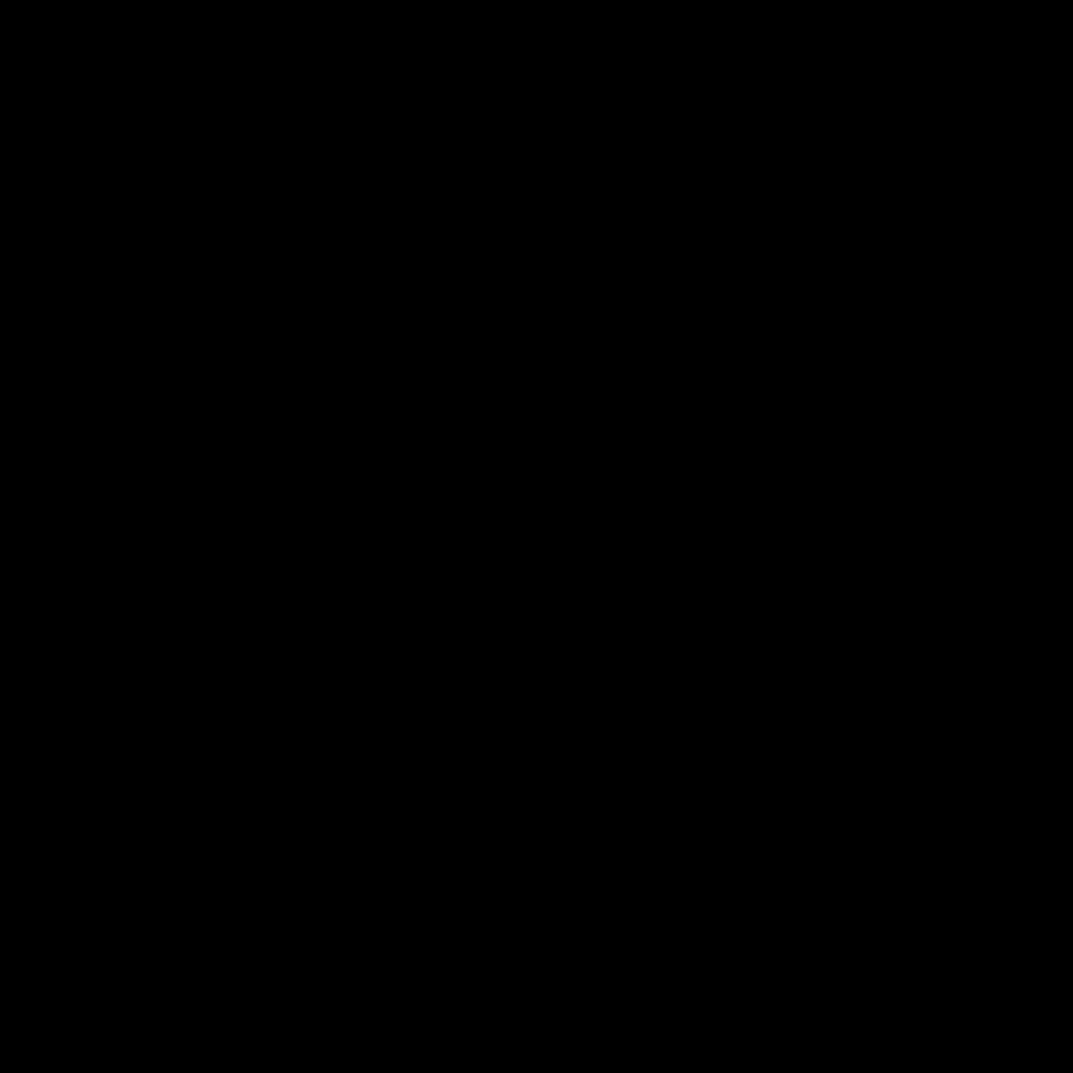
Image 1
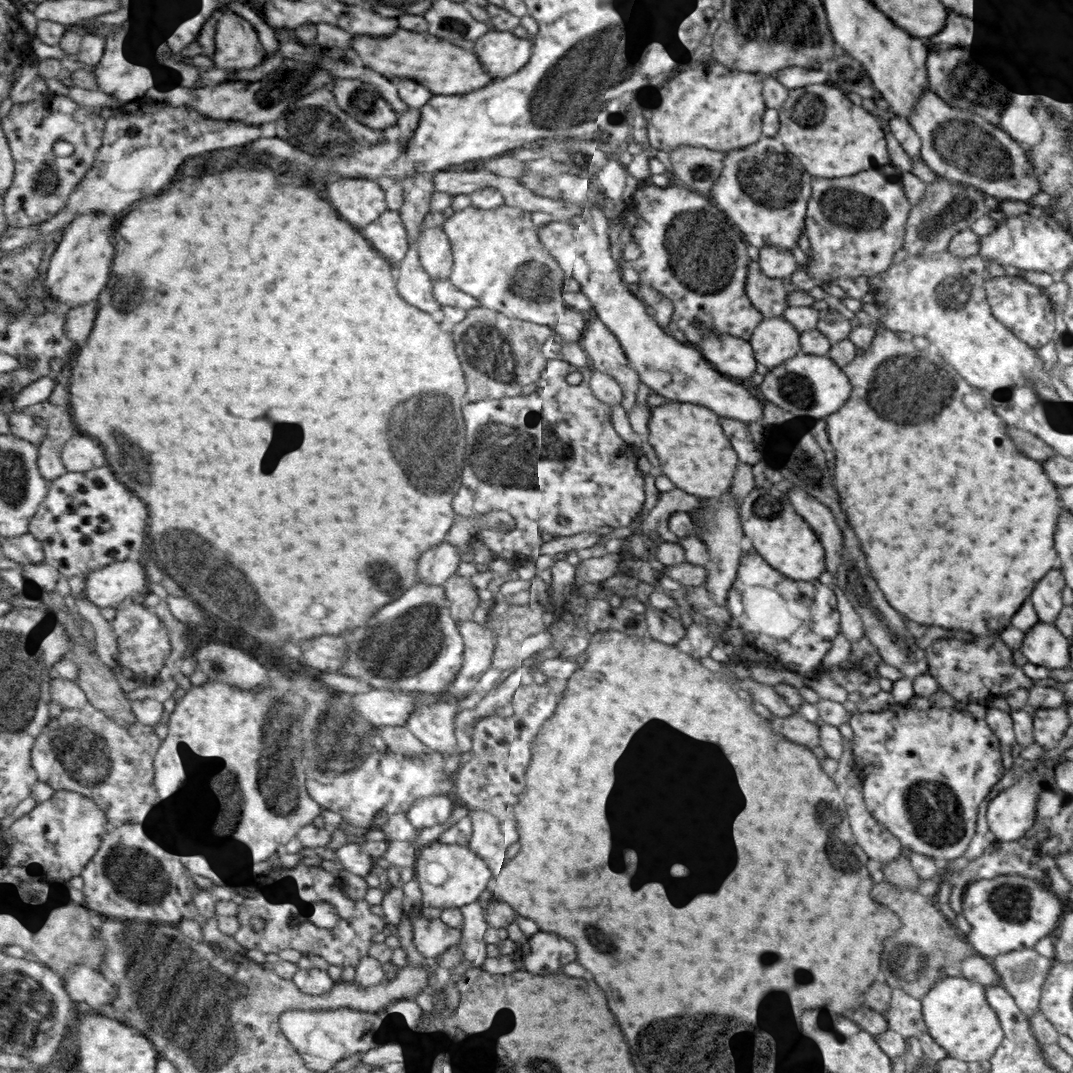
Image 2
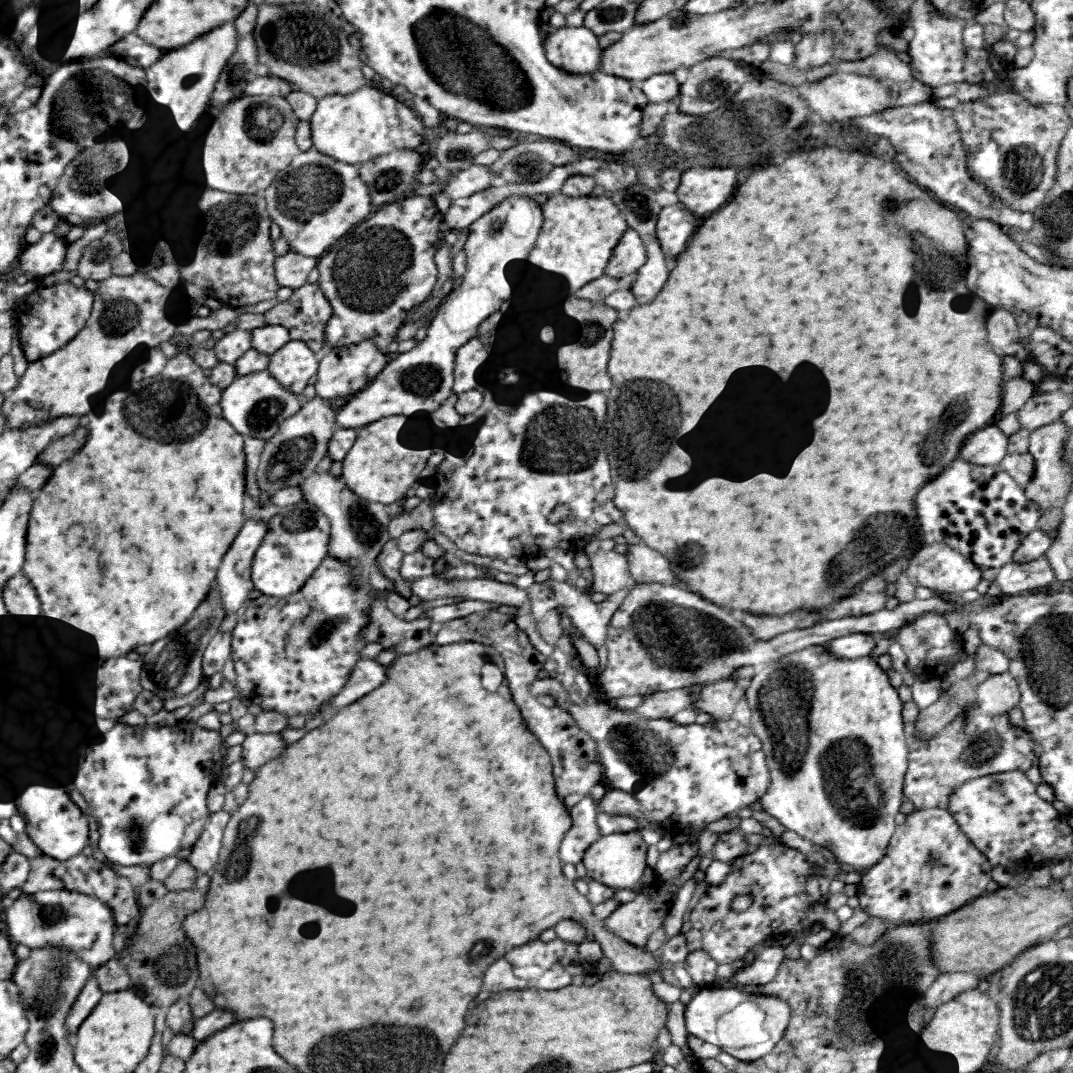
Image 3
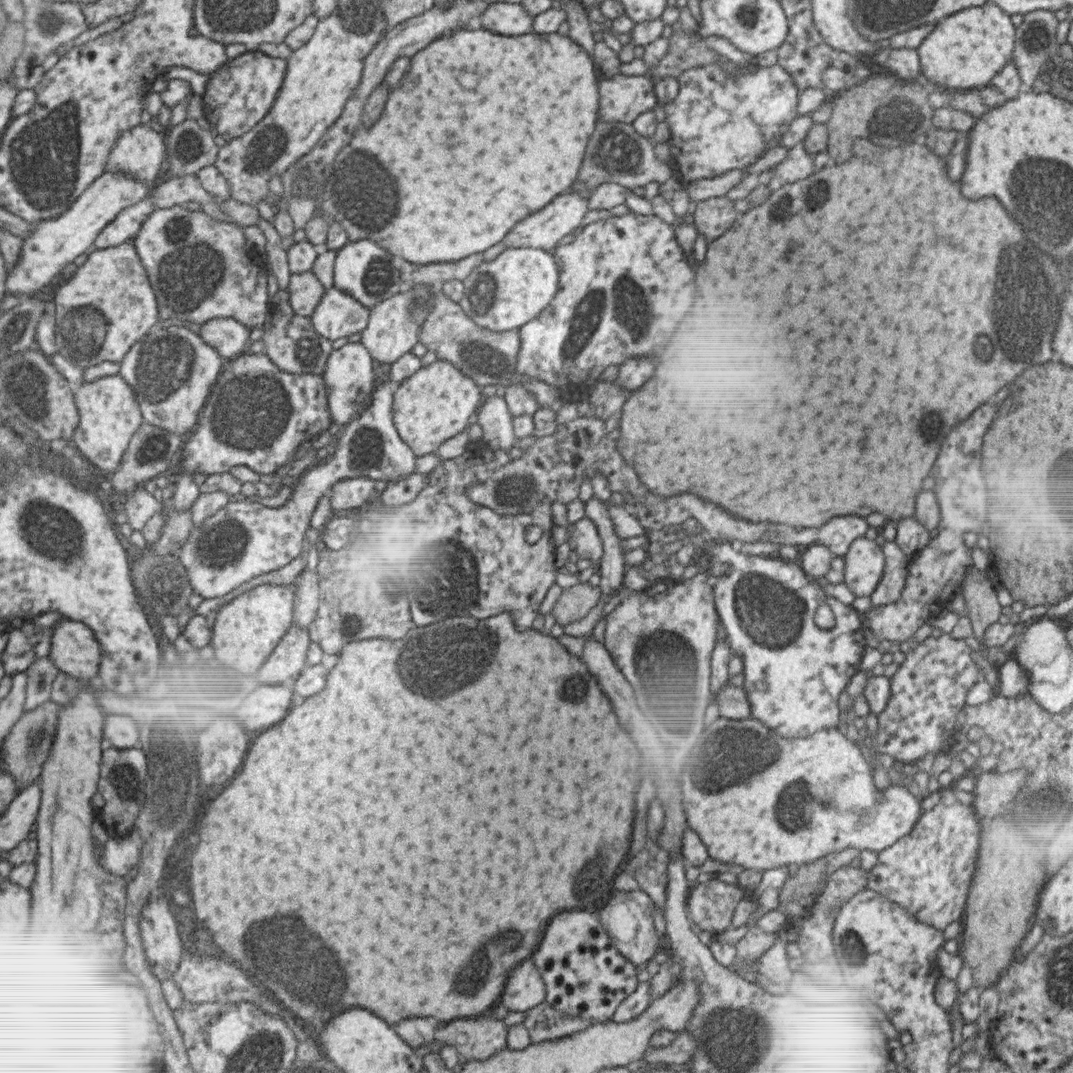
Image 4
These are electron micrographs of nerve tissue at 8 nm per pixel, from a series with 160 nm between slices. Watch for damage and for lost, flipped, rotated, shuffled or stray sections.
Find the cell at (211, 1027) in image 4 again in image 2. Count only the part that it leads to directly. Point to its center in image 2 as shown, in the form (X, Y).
(43, 183)

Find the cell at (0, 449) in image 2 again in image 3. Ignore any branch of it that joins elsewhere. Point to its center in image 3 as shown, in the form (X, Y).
(1048, 487)

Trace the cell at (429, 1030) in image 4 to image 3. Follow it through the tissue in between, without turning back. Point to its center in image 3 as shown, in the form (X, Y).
(1002, 330)

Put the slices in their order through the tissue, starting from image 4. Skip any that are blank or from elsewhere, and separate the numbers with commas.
4, 3, 2

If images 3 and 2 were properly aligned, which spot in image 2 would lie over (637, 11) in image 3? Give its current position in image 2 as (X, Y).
(432, 26)

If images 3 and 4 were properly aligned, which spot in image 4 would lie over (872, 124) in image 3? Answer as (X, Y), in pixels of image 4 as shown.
(180, 932)

